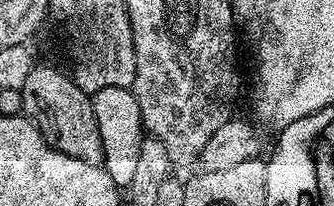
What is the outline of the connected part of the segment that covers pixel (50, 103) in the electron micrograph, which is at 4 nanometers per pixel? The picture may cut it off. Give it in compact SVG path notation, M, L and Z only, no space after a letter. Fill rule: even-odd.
M35 64L21 91L22 114L33 122L48 145L64 152L64 156L76 156L76 160L84 160L87 164L103 165L104 144L90 103L91 95L84 93L69 73L62 71L61 74L54 66Z

